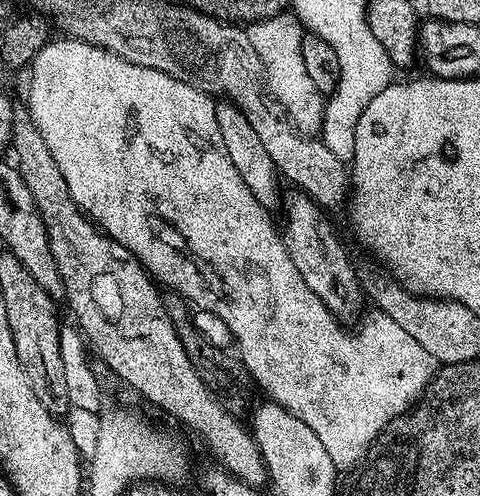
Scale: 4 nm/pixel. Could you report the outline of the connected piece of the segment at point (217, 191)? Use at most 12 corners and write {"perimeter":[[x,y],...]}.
{"perimeter":[[51,40],[26,107],[70,194],[225,321],[353,468],[425,392],[354,334],[235,172],[217,102]]}

